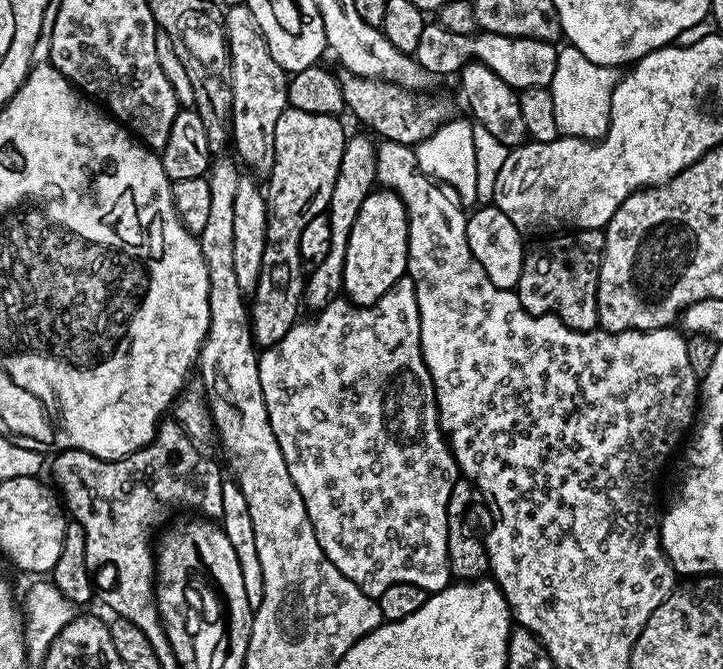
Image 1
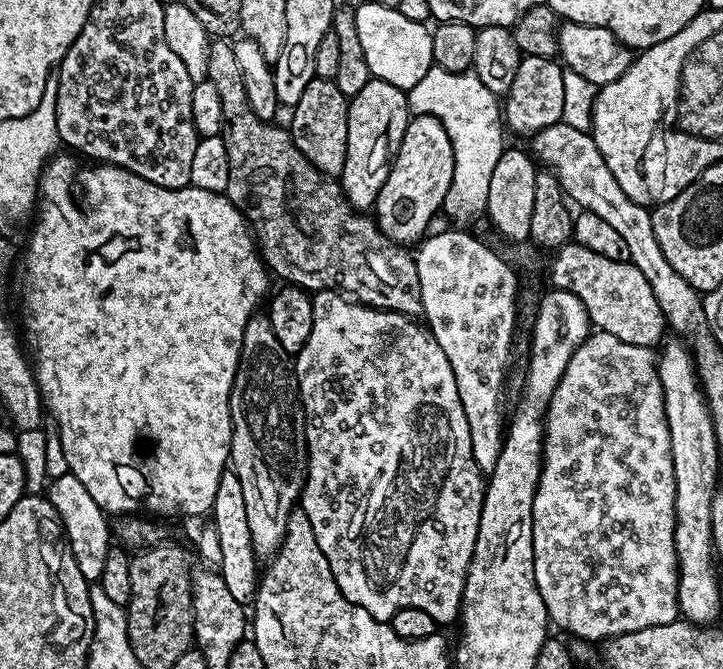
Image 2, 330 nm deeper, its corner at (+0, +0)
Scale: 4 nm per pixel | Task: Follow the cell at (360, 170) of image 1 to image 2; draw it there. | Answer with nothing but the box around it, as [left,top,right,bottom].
[340,79,410,210]

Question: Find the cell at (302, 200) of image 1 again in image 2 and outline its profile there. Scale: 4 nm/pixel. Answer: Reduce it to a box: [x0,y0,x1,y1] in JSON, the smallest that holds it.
[290,78,349,177]

